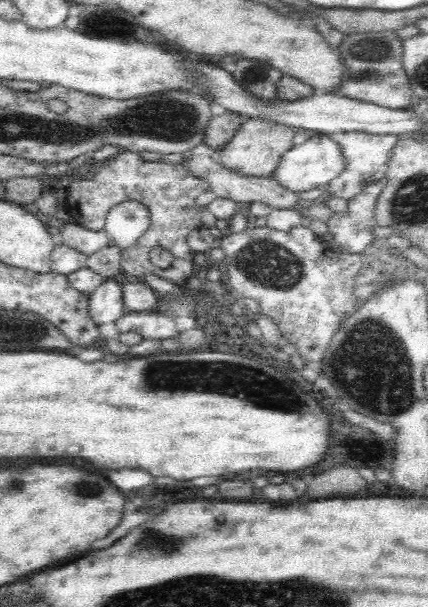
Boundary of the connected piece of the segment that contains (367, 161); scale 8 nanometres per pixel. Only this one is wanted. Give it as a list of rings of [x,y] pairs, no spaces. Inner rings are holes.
[[[364,132],[337,133],[330,137],[338,145],[341,145],[342,157],[344,158],[344,169],[338,173],[338,177],[334,177],[324,191],[329,193],[329,197],[337,197],[346,201],[354,201],[356,196],[360,196],[365,191],[365,187],[376,183],[372,175],[379,169],[385,169],[389,158],[388,153],[393,149],[397,135],[374,135]]]

